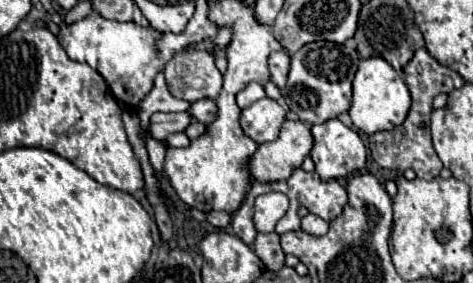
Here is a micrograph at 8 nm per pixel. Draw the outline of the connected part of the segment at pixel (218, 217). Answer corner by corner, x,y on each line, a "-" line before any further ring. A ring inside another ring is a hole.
211,211
211,213
207,215
207,221
209,221
211,225
215,225
216,228
225,229
225,227
229,227
231,215
227,215
227,213
223,213
223,211

